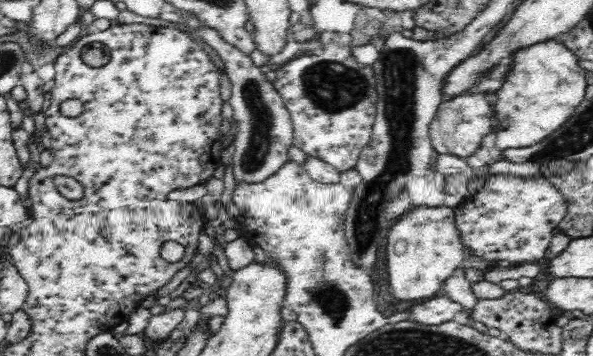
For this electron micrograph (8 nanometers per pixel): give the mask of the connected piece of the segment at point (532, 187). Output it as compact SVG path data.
M542 172L532 177L516 177L514 175L496 175L489 173L483 187L463 204L454 209L455 224L460 232L463 247L474 257L480 257L494 267L497 261L510 261L512 265L535 262L537 259L549 256L550 240L554 228L566 215L567 201L556 186L544 178Z

